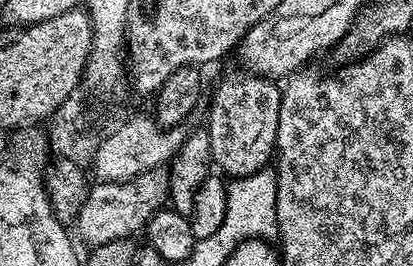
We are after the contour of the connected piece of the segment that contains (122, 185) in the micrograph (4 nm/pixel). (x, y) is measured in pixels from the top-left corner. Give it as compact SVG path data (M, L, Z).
M156 171L142 173L129 181L101 181L93 184L88 190L86 203L81 207L80 212L75 214L76 221L75 236L85 241L88 247L98 244L108 243L110 240L132 237L136 232L143 230L147 226L149 218L165 204L166 185L161 174Z

